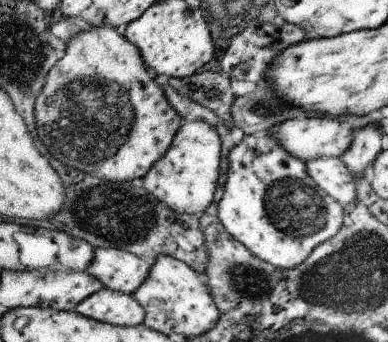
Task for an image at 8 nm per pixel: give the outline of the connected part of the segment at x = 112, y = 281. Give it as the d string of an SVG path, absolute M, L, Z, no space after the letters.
M117 248L95 249L94 260L86 272L103 282L103 287L132 294L142 287L153 268L151 260Z

